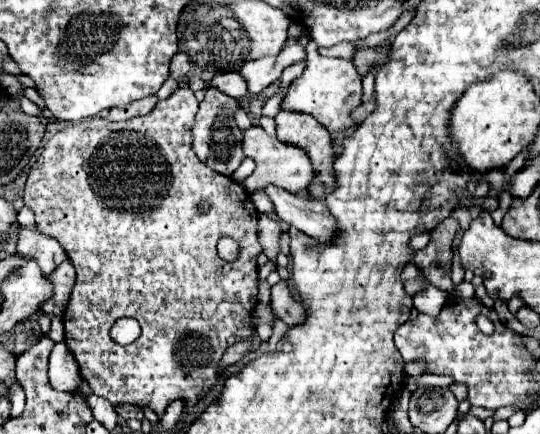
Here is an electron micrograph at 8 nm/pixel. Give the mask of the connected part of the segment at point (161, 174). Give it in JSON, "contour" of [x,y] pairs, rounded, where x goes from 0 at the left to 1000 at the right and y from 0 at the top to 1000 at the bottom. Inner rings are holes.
{"contour":[[[335,198],[309,230],[294,230],[291,244],[272,267],[243,272],[231,281],[202,281],[198,272],[169,272],[169,276],[154,276],[146,286],[120,290],[83,332],[80,350],[72,355],[65,382],[54,396],[54,410],[50,410],[46,438],[43,438],[43,465],[50,479],[61,484],[69,525],[76,535],[83,535],[87,544],[102,548],[117,567],[120,585],[128,590],[128,599],[135,604],[135,613],[143,622],[143,650],[139,650],[139,664],[128,682],[128,700],[117,724],[117,747],[120,747],[120,788],[124,788],[128,806],[135,811],[139,829],[146,834],[154,871],[165,880],[172,908],[180,908],[209,931],[272,935],[291,959],[302,959],[309,935],[320,922],[335,922],[350,935],[361,935],[369,922],[376,922],[409,866],[406,834],[409,834],[413,811],[424,797],[431,797],[435,788],[446,788],[446,783],[461,783],[469,793],[465,806],[480,806],[480,797],[483,797],[483,788],[472,770],[472,756],[465,747],[465,724],[472,719],[476,677],[480,677],[476,590],[483,585],[483,567],[476,553],[476,484],[472,484],[461,447],[450,442],[450,433],[431,410],[413,410],[409,401],[383,387],[361,359],[361,350],[354,341],[354,286],[361,276],[365,249],[369,249],[369,235],[365,235],[361,217],[350,207],[350,198]],[[372,461],[383,461],[391,470],[383,493],[365,488],[365,465],[372,465]],[[413,544],[424,544],[446,562],[446,585],[435,604],[417,604],[402,590],[402,558]],[[228,728],[250,733],[265,760],[261,774],[239,797],[224,797],[224,793],[209,788],[202,774],[202,760],[213,747],[213,737],[220,737]]]}

